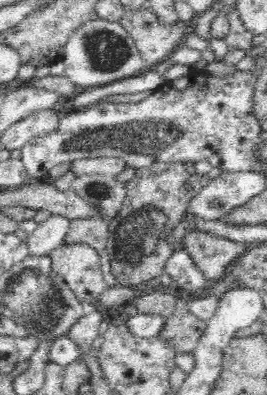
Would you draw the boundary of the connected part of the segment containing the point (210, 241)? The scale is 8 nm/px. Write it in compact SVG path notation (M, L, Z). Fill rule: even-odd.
M188 230L182 243L196 268L210 283L224 276L228 266L246 251L244 244L208 232Z

